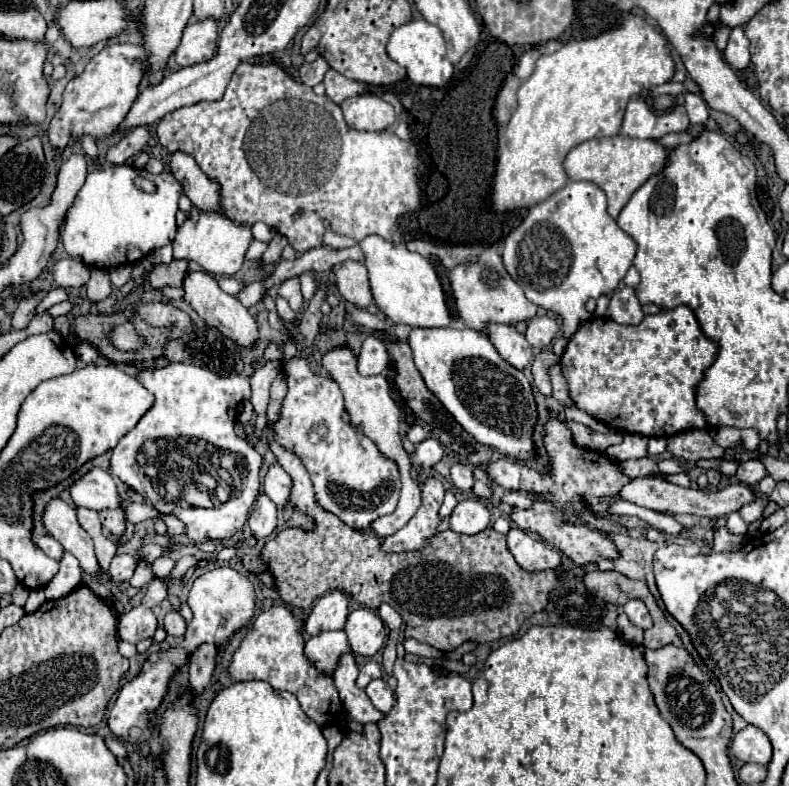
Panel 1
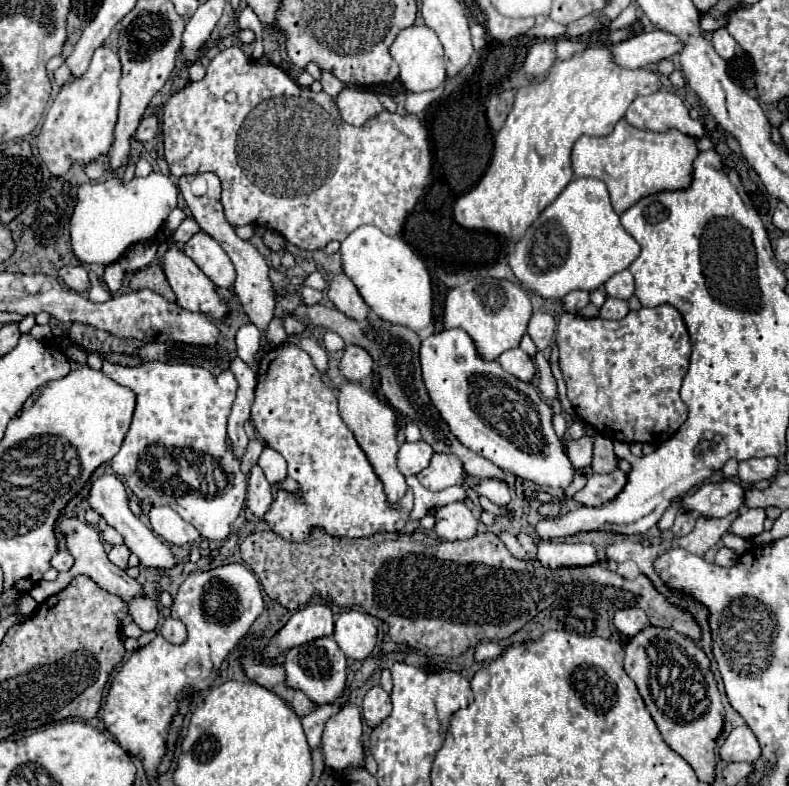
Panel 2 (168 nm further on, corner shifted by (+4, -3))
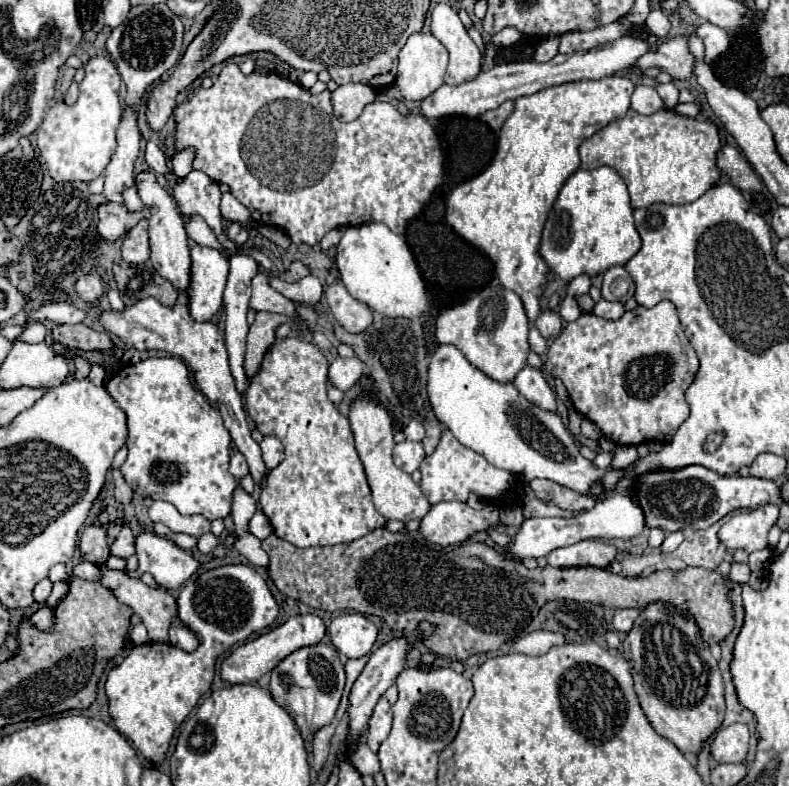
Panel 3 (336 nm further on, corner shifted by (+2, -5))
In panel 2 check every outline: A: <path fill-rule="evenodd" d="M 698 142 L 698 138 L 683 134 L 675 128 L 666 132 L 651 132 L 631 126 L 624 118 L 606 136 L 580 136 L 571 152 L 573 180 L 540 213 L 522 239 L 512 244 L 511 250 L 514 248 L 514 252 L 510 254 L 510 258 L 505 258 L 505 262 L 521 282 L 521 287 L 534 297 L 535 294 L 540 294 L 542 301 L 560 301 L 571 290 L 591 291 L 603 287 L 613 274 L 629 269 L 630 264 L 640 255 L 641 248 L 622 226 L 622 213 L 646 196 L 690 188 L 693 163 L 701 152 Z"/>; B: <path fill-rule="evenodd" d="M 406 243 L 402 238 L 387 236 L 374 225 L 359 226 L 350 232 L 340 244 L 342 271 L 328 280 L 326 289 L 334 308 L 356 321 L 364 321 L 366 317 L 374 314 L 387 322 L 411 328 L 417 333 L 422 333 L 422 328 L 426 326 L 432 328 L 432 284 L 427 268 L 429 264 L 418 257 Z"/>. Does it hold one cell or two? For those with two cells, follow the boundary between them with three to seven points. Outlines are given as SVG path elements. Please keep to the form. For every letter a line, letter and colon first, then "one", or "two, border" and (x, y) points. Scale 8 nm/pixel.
A: two, border (573, 177), (598, 177), (601, 179), (607, 187), (611, 206), (620, 215)
B: two, border (341, 272), (351, 281), (361, 299), (372, 313)

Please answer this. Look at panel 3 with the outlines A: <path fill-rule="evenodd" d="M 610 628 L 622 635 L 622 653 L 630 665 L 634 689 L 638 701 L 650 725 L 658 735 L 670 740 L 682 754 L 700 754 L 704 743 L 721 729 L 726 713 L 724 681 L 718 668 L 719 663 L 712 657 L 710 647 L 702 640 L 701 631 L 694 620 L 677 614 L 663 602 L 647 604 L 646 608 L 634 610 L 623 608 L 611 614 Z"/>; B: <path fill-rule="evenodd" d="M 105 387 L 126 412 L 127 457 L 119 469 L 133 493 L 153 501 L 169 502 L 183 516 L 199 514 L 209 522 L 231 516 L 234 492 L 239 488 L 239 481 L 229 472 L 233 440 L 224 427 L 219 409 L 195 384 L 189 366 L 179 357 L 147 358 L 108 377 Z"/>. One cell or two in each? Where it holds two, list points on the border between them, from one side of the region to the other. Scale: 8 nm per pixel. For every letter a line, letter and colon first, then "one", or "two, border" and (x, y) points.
A: two, border (641, 611), (633, 622), (632, 627), (624, 636)
B: one

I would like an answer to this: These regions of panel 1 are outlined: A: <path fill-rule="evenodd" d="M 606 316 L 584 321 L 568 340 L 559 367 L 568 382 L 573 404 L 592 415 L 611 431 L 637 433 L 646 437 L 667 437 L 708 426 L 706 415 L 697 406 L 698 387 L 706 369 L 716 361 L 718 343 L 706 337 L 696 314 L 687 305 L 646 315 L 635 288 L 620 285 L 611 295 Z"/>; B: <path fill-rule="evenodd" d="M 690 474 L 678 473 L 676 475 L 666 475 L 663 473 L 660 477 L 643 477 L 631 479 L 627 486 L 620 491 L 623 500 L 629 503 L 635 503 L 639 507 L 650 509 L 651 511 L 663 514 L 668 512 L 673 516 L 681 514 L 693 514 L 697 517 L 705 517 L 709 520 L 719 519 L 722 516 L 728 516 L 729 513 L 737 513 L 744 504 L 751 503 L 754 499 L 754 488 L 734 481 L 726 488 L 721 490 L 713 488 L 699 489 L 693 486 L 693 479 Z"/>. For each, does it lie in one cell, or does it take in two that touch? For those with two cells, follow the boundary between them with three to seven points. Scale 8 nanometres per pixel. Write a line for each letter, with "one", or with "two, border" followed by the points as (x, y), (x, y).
A: two, border (646, 315), (638, 324), (634, 325), (620, 324), (604, 316)
B: two, border (659, 477), (680, 486), (693, 486)

